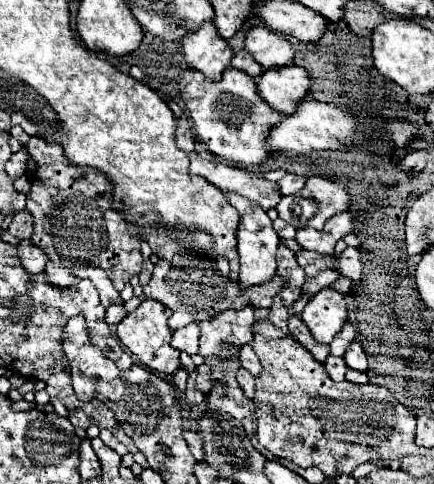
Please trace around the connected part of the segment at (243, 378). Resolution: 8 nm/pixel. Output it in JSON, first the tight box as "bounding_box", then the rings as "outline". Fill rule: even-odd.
{"bounding_box":[237,369,255,399],"outline":[[[239,369],[239,371],[237,371],[237,383],[241,385],[245,397],[247,397],[247,399],[253,399],[253,395],[255,395],[255,377],[253,377],[249,371]]]}

